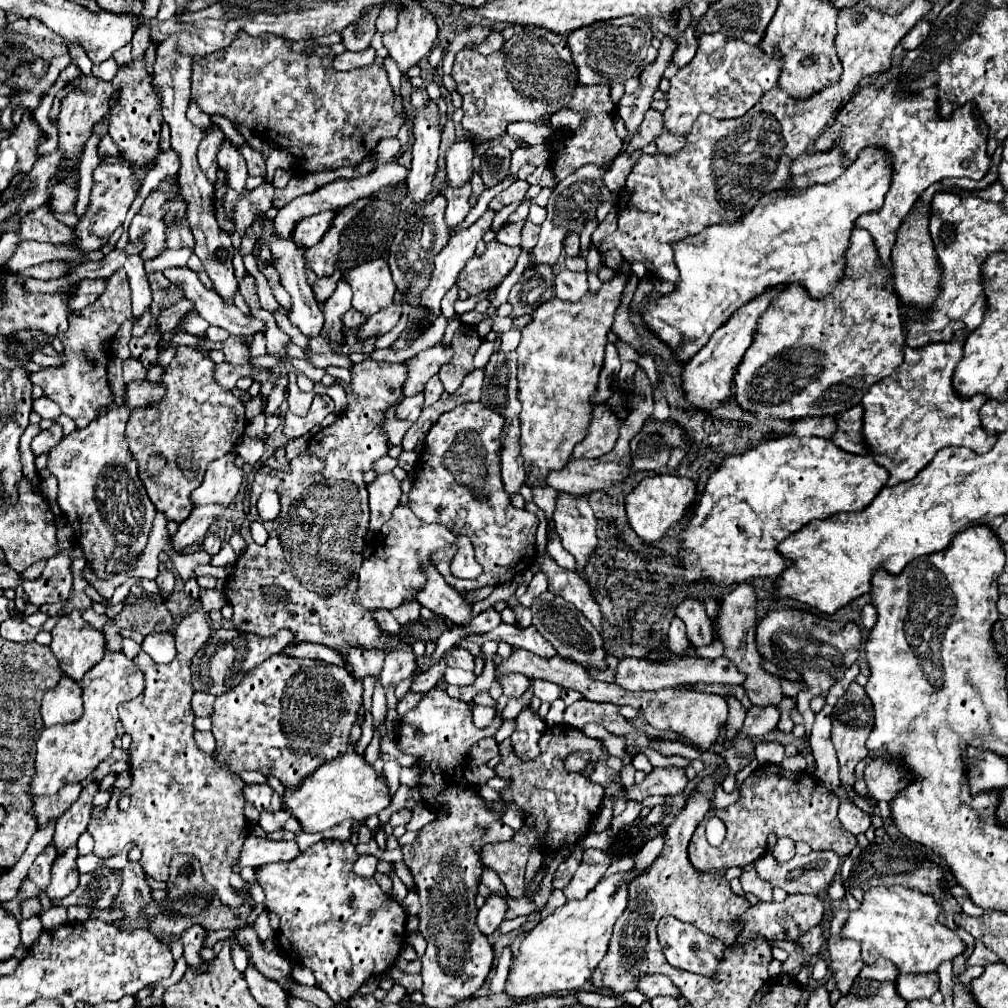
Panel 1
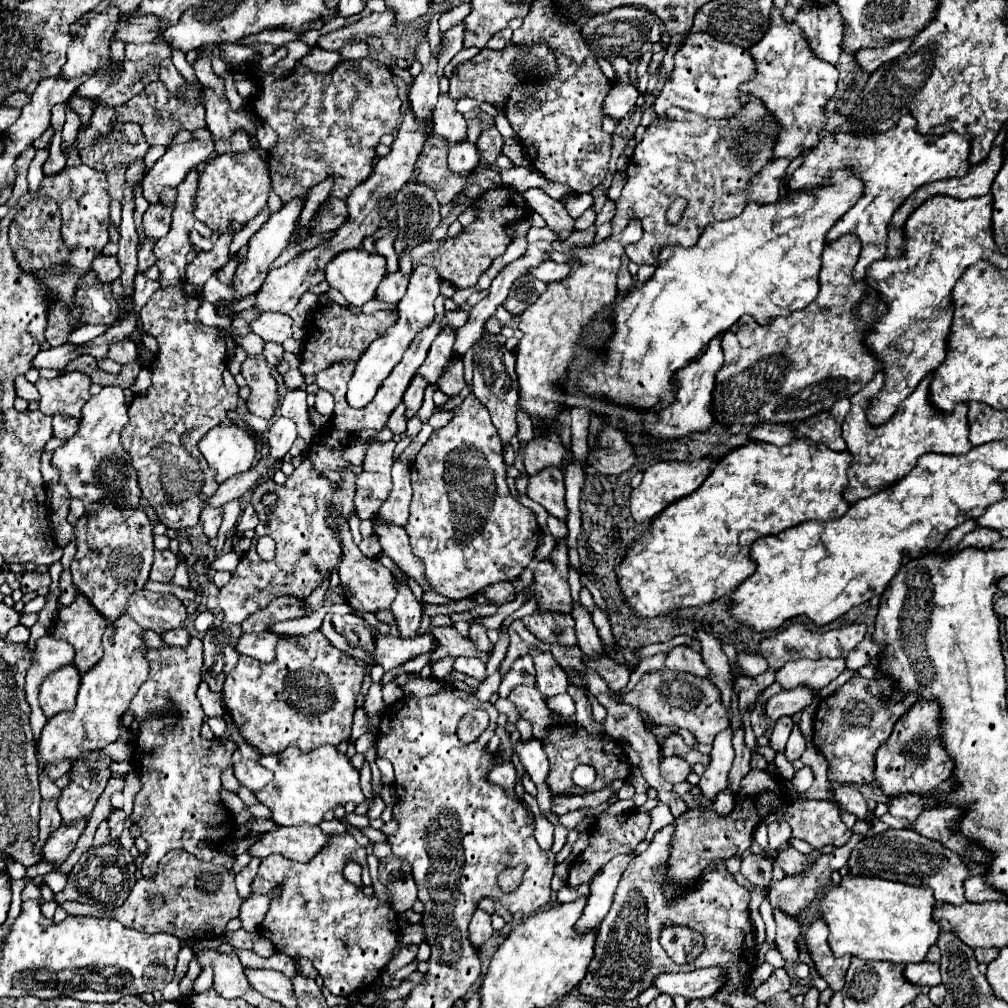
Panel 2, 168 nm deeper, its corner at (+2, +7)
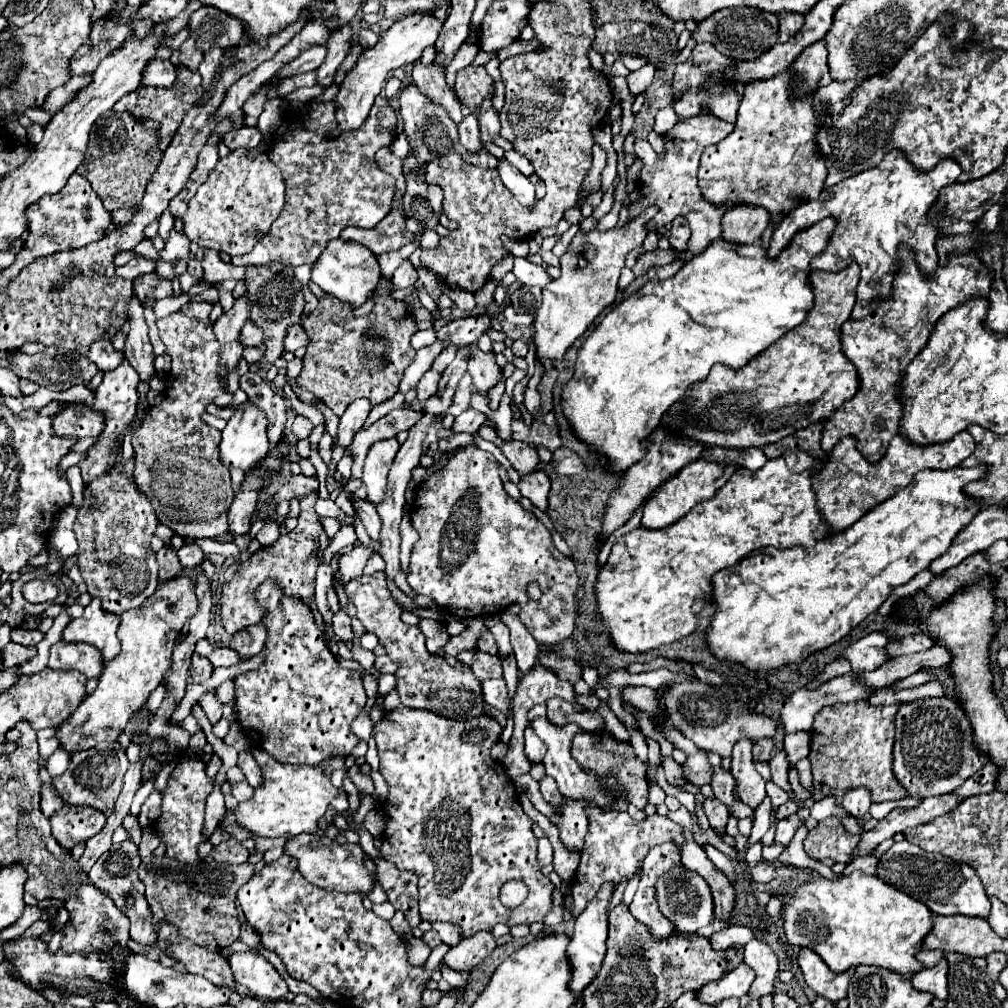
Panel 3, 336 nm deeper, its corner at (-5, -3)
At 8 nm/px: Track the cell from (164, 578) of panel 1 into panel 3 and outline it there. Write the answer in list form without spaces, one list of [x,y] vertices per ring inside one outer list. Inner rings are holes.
[[[164,546],[156,552],[158,566],[160,566],[160,580],[170,580],[180,574],[180,562],[176,558],[176,552],[170,546]]]

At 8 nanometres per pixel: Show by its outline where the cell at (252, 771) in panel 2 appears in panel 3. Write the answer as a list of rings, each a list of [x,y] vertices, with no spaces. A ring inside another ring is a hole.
[[[238,752],[238,762],[236,762],[236,766],[244,772],[244,776],[246,776],[246,780],[248,780],[250,786],[254,786],[254,788],[260,786],[260,782],[262,782],[260,766],[258,766],[258,762],[252,758],[250,752]]]

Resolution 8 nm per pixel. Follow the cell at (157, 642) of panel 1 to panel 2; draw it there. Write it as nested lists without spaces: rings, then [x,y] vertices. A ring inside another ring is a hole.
[[[177,628],[177,630],[169,630],[161,634],[161,640],[165,642],[165,646],[187,646],[189,642],[189,634],[185,628]]]

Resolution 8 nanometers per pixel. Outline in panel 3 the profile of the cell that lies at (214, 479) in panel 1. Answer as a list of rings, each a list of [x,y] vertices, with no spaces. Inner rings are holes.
[[[252,402],[238,406],[222,430],[220,442],[220,460],[226,468],[250,470],[258,460],[262,460],[268,450],[266,438],[268,418]]]

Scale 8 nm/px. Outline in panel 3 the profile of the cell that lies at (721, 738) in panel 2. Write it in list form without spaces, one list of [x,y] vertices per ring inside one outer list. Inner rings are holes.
[[[704,800],[704,812],[708,816],[710,828],[720,836],[726,832],[726,824],[728,824],[728,808],[720,802],[720,800]]]

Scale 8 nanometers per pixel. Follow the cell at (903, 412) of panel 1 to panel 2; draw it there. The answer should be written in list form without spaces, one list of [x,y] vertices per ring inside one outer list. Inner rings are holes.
[[[879,370],[873,380],[851,398],[851,410],[845,416],[843,422],[843,440],[847,442],[847,450],[853,454],[853,464],[847,472],[849,476],[849,488],[845,490],[847,502],[857,502],[861,498],[867,498],[881,488],[901,480],[911,472],[917,458],[927,452],[939,452],[939,454],[965,454],[973,448],[969,440],[969,424],[967,424],[967,402],[961,402],[951,410],[949,414],[935,410],[931,404],[931,376],[925,376],[915,392],[901,402],[897,412],[881,426],[873,426],[867,420],[867,408],[871,404],[871,396],[875,392],[881,392],[883,388],[883,370]]]

